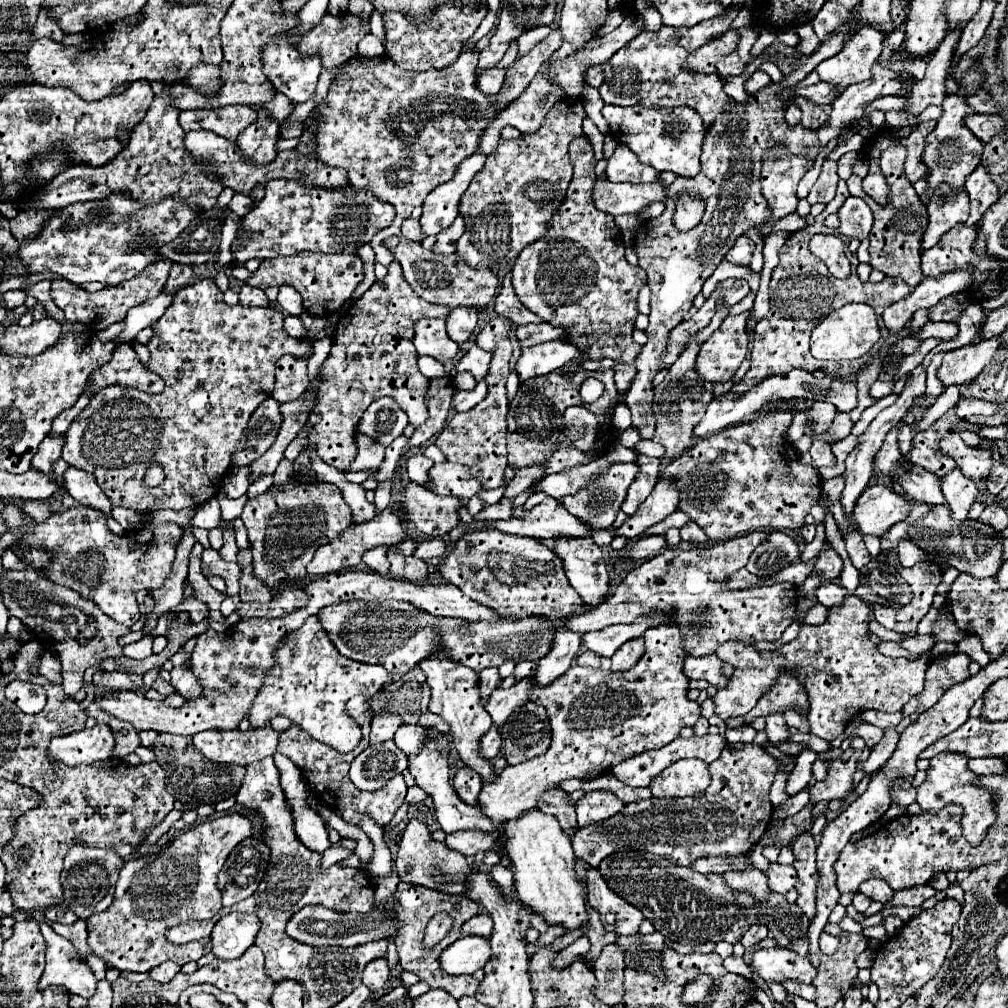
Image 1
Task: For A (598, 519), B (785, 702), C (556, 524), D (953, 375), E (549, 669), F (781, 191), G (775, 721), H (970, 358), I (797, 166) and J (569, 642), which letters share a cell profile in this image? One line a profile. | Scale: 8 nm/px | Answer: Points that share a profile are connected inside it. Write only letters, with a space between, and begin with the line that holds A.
A
B
C
D H
E J
F I
G

